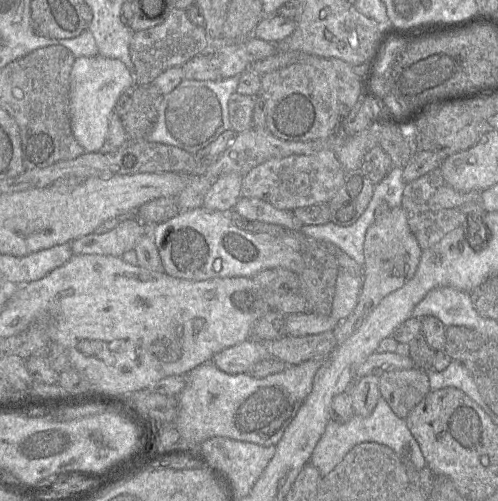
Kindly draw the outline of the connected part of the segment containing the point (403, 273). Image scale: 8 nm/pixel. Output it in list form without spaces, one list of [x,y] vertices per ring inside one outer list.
[[[402,207],[393,208],[367,229],[364,241],[363,286],[352,313],[333,330],[337,344],[344,343],[388,295],[403,287],[415,274],[423,250],[412,233]]]

